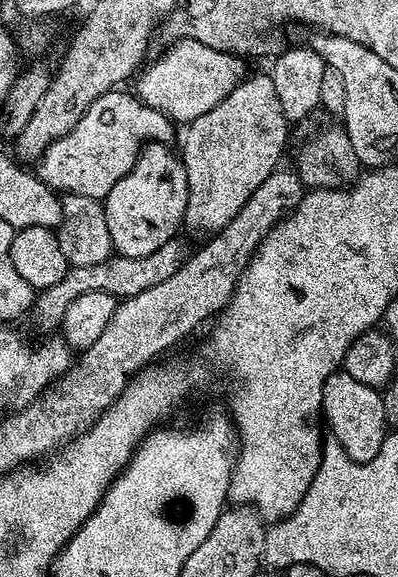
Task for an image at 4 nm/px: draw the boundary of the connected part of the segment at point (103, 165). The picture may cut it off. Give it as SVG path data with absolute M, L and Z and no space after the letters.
M123 89L110 91L97 97L97 101L93 101L93 105L89 105L89 109L81 117L81 121L77 121L77 125L73 129L69 129L69 133L65 133L65 137L53 141L53 145L49 145L49 149L45 149L43 156L37 160L38 179L56 193L74 193L102 201L107 198L109 189L113 189L113 185L117 185L117 181L121 181L121 177L125 177L125 173L129 173L129 169L133 169L144 145L149 143L170 144L175 130L177 130L176 124L170 117L145 105L134 94L126 95Z

